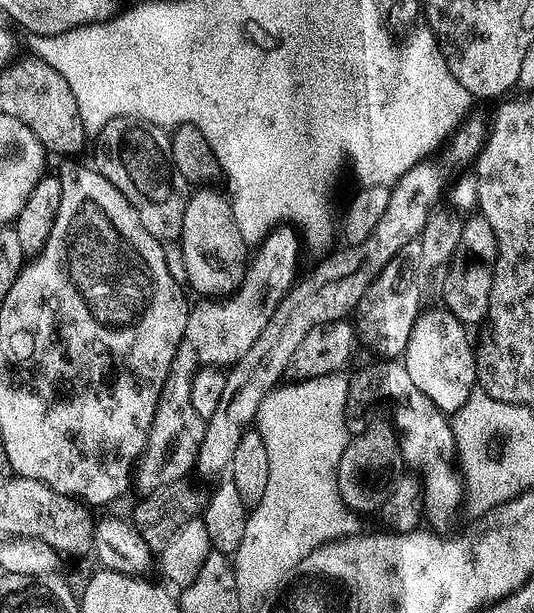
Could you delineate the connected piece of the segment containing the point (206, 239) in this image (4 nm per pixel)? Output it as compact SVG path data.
M196 189L189 194L186 217L182 217L182 233L178 242L182 257L186 257L187 286L193 287L200 297L228 297L239 289L240 282L244 280L244 273L250 262L250 247L242 241L242 233L238 233L231 202L210 191L212 190Z

